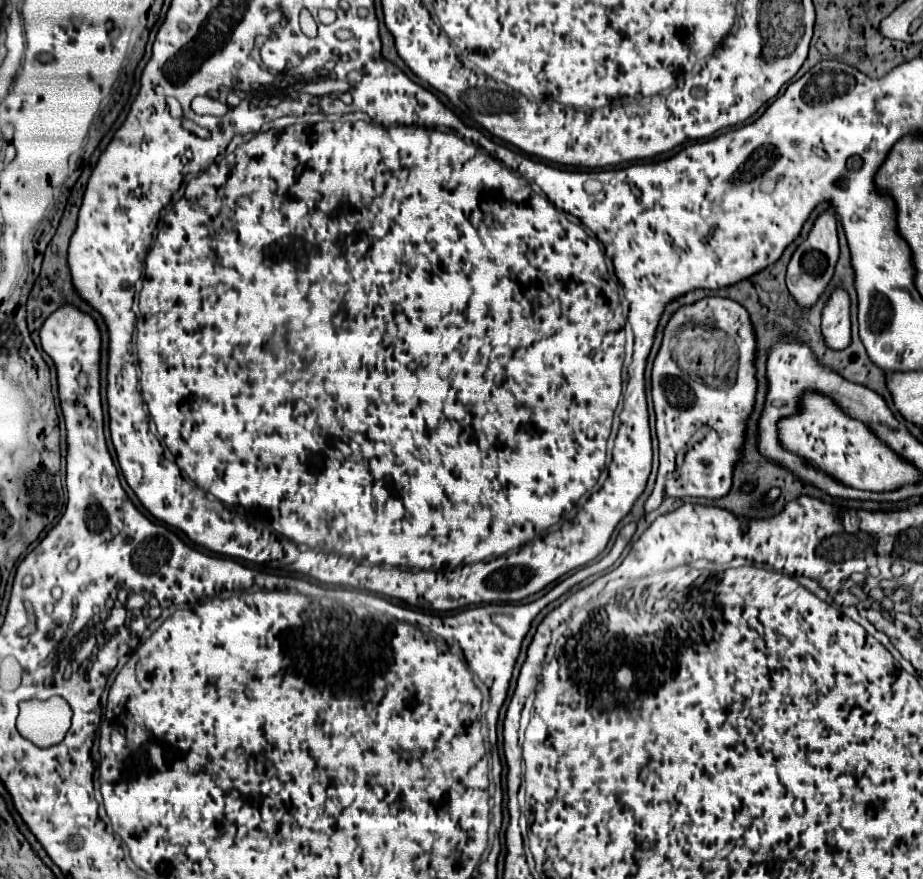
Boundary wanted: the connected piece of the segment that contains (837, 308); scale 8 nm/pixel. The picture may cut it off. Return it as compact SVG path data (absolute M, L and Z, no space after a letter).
M836 289L822 313L822 337L828 349L842 351L852 343L850 335L850 299L848 293Z

